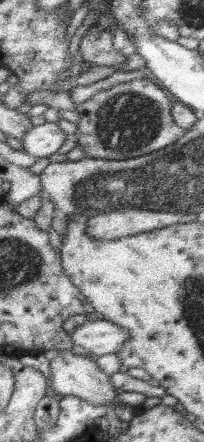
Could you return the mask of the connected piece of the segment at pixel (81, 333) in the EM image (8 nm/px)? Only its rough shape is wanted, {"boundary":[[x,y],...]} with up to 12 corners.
{"boundary":[[100,317],[70,334],[95,357],[117,353],[125,330]]}

